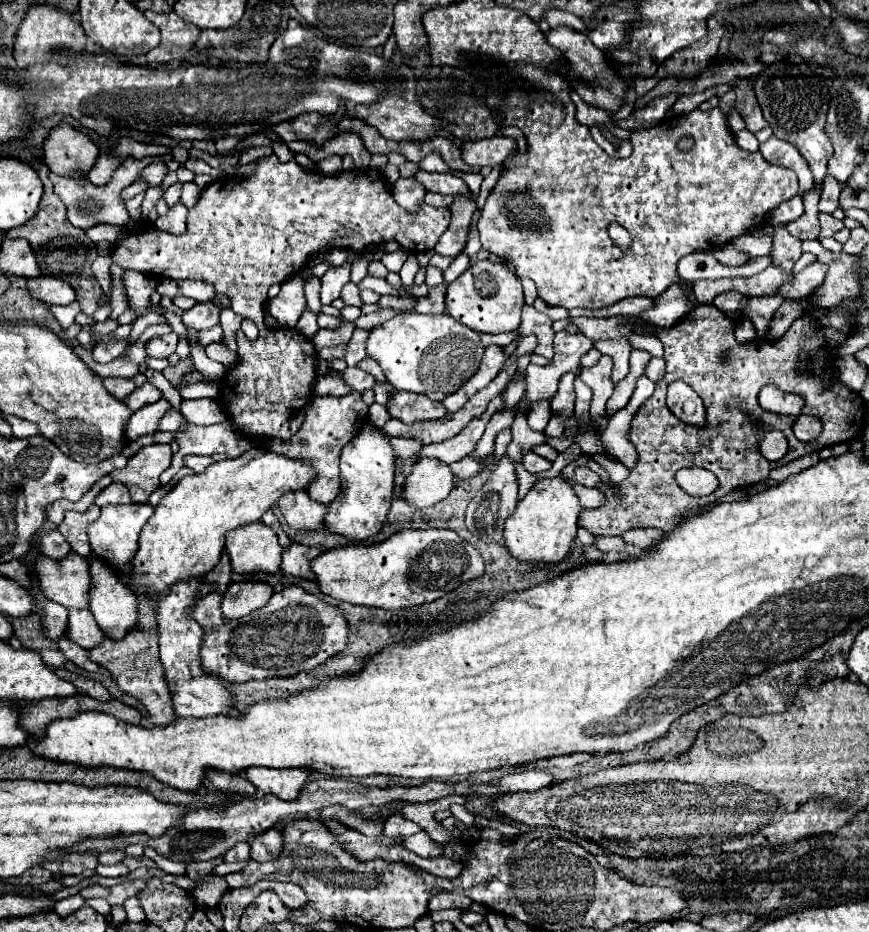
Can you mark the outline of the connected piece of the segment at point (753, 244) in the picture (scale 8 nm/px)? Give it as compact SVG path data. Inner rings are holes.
M743 234L743 236L737 236L735 240L731 240L731 244L739 252L745 252L747 256L757 258L757 256L767 256L771 252L773 242L771 242L771 238L757 238L751 234Z

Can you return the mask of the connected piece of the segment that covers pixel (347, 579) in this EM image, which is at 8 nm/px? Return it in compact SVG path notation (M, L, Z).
M443 528L401 530L379 544L331 548L319 554L311 562L311 568L323 594L341 602L385 610L401 610L433 602L461 582L479 578L485 572L481 554L453 530Z

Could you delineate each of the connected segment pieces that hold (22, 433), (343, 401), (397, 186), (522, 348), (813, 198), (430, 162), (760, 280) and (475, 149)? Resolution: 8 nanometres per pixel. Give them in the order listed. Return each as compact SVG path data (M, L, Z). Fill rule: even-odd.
M3 416L3 418L5 418L5 422L11 424L15 438L25 438L25 436L39 434L39 430L37 430L35 424L29 424L29 422L25 422L25 420L21 420L21 418L13 418L13 416Z
M361 394L357 396L315 396L307 404L307 414L303 420L301 430L291 436L289 442L273 439L268 444L269 450L275 450L275 454L285 454L293 458L303 458L317 468L317 480L309 486L309 496L315 502L329 504L337 498L341 492L341 480L339 480L339 456L343 446L357 436L357 432L367 424L367 404L361 400Z
M399 178L393 186L391 186L391 194L395 198L395 202L407 210L407 212L419 212L421 206L425 204L423 198L427 194L425 186L419 184L413 178Z
M523 336L519 340L519 346L515 348L515 352L507 358L507 362L511 362L513 366L517 366L517 358L521 358L525 354L531 354L535 350L535 346L537 346L537 340L533 340L533 336Z
M813 188L805 194L805 198L803 198L805 200L805 214L787 224L789 234L793 234L801 240L813 240L813 238L819 236L819 220L817 220L819 192L821 192L821 188Z
M429 154L429 156L421 162L421 168L427 170L427 172L438 173L446 173L451 170L446 162L441 162L441 158L439 158L439 156L433 156L433 154Z
M769 266L765 268L761 274L753 276L753 278L719 278L715 280L715 296L729 290L729 288L735 288L747 296L761 296L761 294L773 294L777 292L777 288L789 280L791 274L789 272L781 272L779 268L775 266Z
M493 136L483 140L469 140L461 146L461 156L469 166L497 166L517 148L517 142L509 136Z

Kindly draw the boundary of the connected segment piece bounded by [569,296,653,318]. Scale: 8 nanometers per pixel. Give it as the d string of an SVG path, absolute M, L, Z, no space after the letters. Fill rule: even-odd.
M635 296L633 298L624 298L619 302L601 309L581 309L573 308L569 310L570 317L597 317L597 318L609 318L613 316L619 316L619 314L639 314L643 312L645 308L649 308L649 302L653 303L649 297Z

